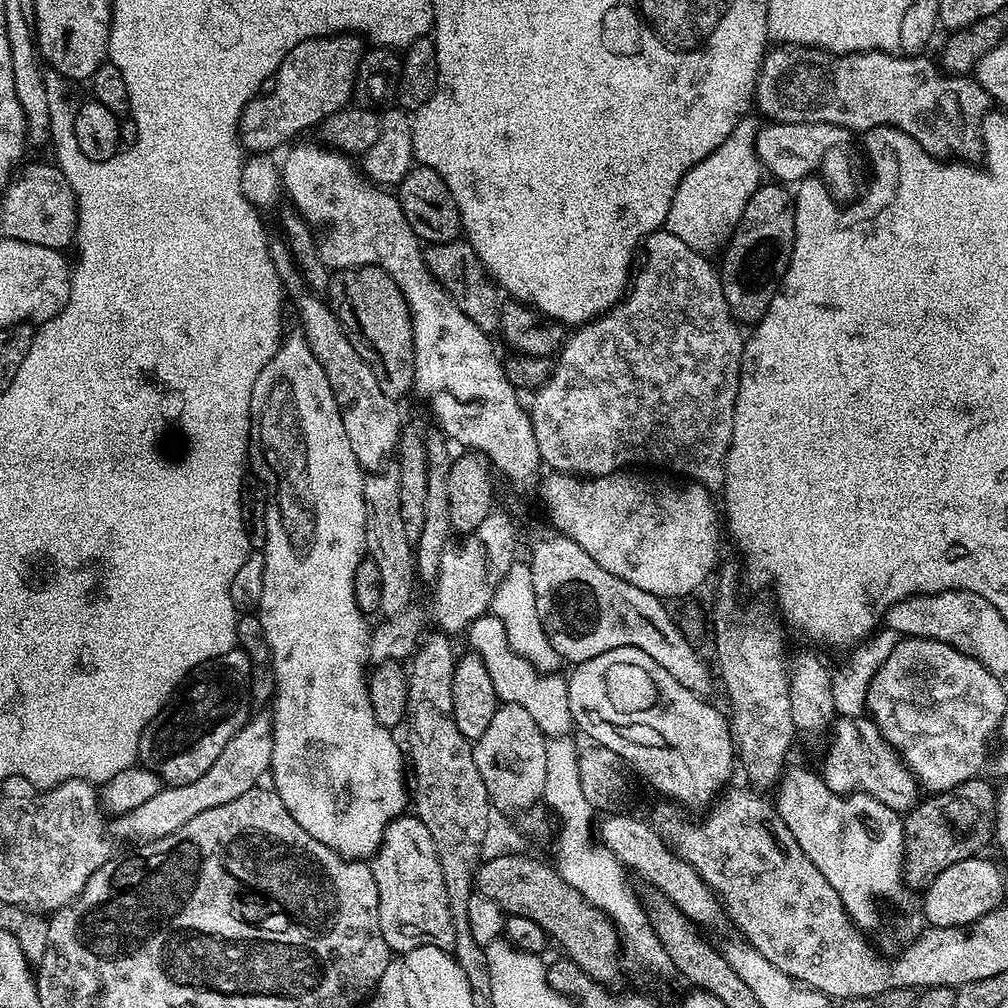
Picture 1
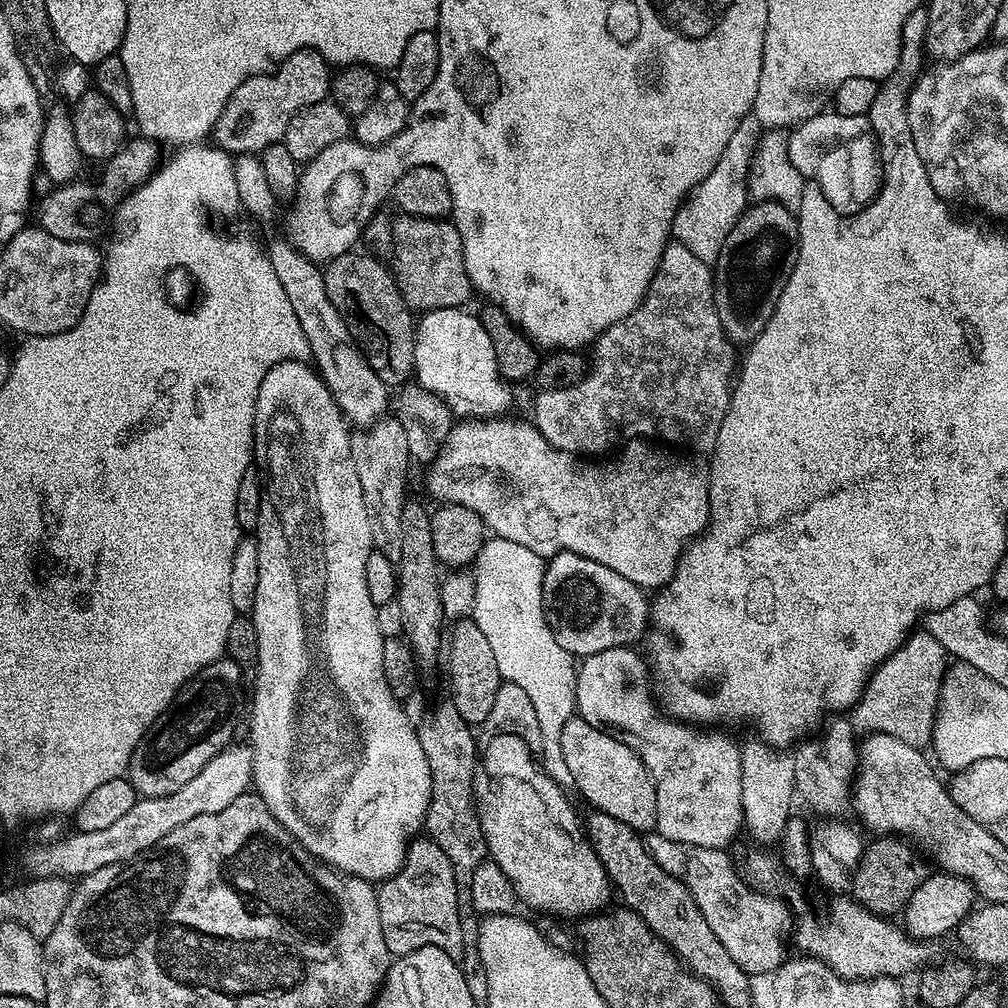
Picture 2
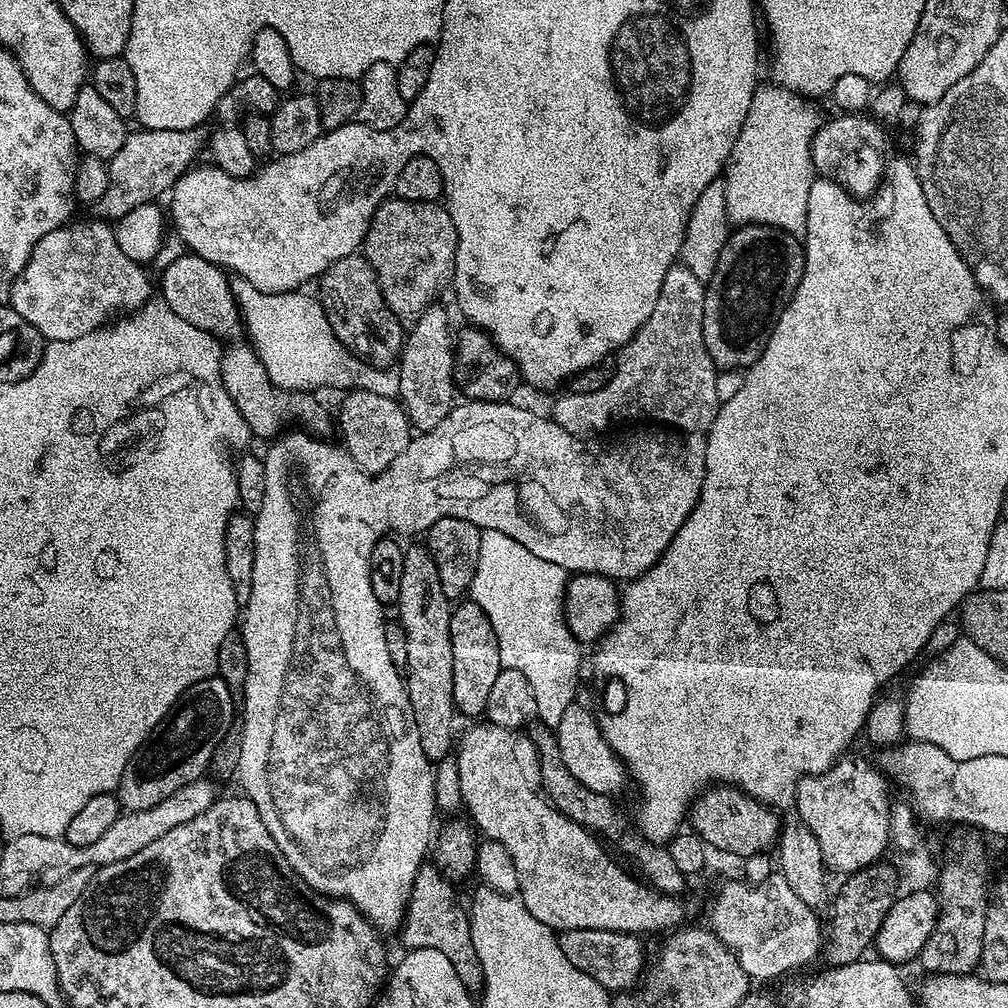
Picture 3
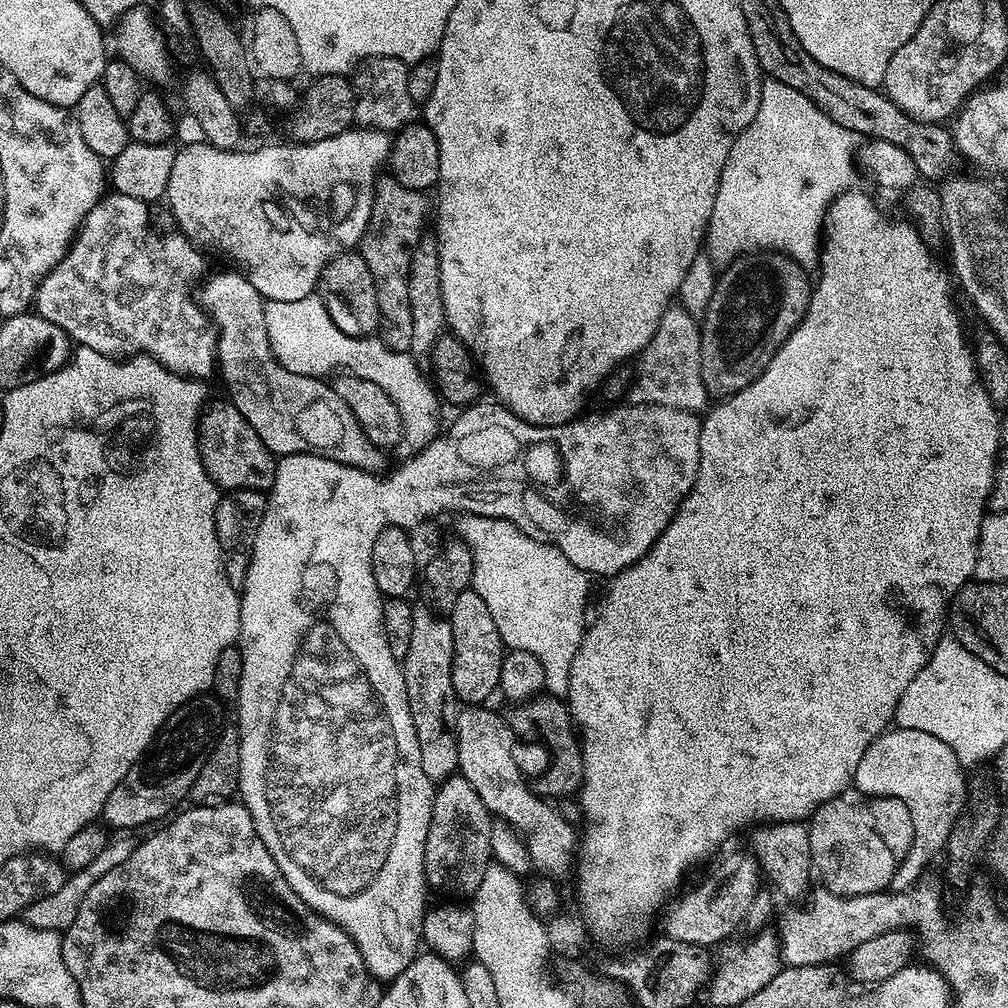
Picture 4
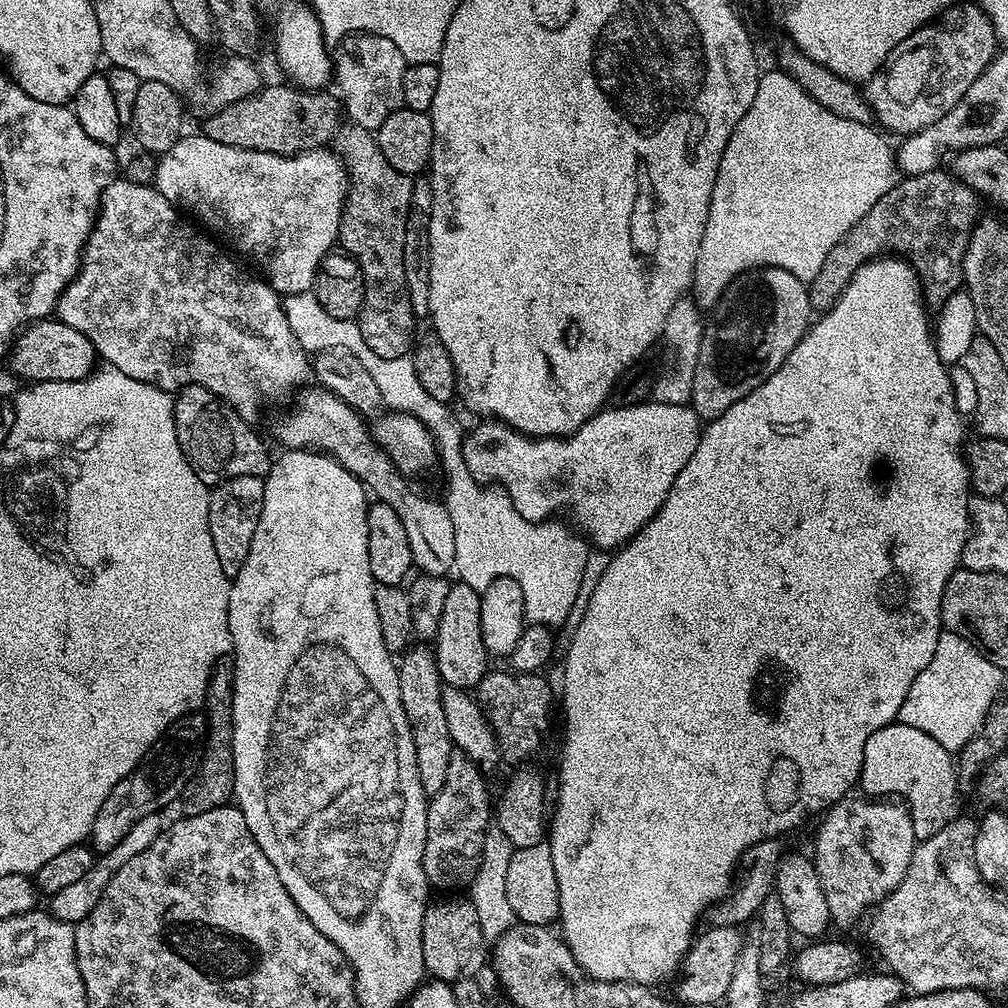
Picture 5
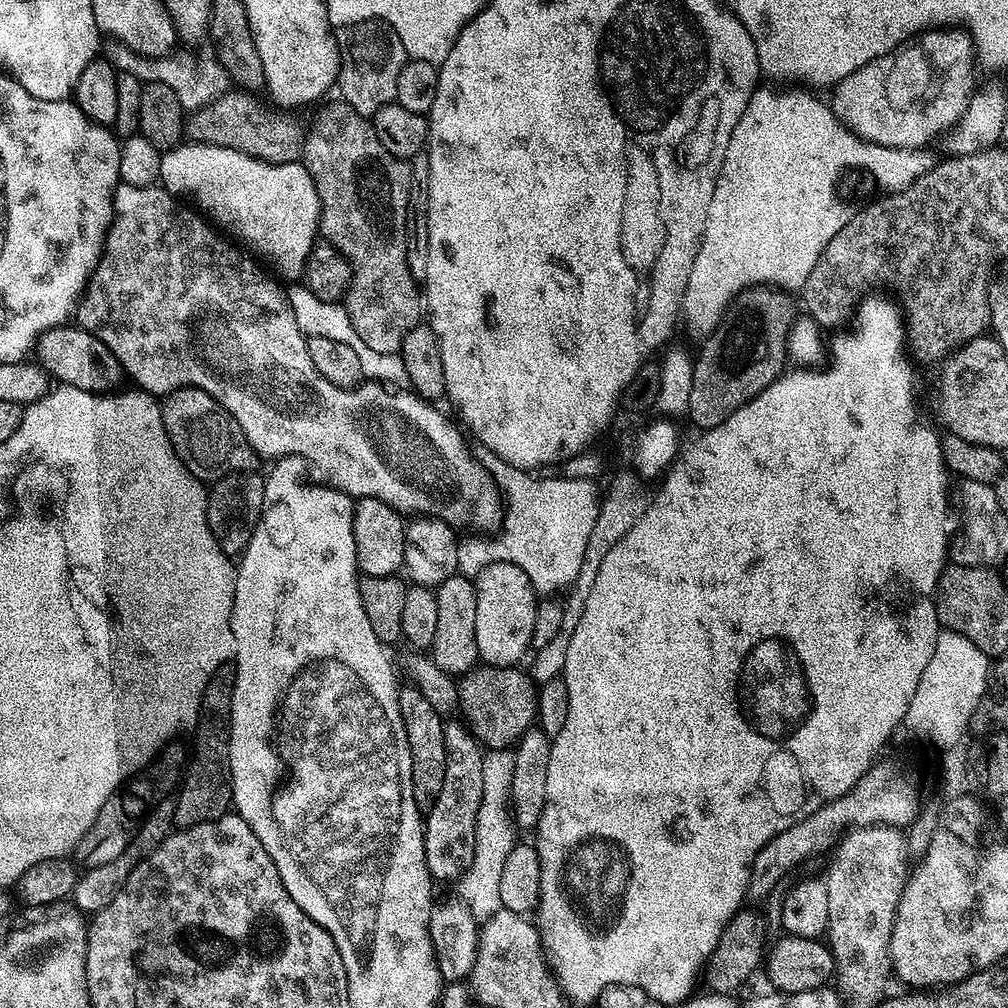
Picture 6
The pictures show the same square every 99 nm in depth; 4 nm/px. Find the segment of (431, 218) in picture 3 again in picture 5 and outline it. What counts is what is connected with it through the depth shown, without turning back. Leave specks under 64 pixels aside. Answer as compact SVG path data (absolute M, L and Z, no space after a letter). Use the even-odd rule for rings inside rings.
M348 122L341 127L334 137L334 151L348 171L348 196L344 200L344 213L340 219L338 244L347 255L356 259L366 281L358 317L360 333L366 346L370 346L370 350L374 350L378 358L402 358L409 355L414 347L412 331L418 324L418 318L410 306L410 294L406 290L406 270L402 258L402 246L406 246L406 218L413 211L414 180L413 177L394 170L394 166L386 162L386 154L382 154L375 135L357 124Z

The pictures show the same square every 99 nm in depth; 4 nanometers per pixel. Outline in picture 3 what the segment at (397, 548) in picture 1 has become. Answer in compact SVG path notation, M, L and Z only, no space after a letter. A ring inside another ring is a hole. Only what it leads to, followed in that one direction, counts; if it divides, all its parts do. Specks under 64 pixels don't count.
M361 388L349 391L345 396L348 397L340 404L340 420L338 416L338 432L340 428L344 435L343 447L348 449L363 472L385 472L390 462L394 462L394 458L398 458L398 454L406 450L410 439L410 425L408 415L404 413L404 405L399 399Z

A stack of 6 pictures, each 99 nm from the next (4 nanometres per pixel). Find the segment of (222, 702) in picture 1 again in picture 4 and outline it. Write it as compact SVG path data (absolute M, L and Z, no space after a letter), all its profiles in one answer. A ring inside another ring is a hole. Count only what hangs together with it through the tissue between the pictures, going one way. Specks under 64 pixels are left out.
M215 695L196 696L174 710L170 718L166 718L156 739L152 741L151 751L134 762L126 778L122 778L122 782L118 782L114 790L110 790L110 798L106 798L102 813L103 823L109 829L140 828L151 820L163 821L177 811L176 803L189 795L202 764L206 762L226 723L222 705L224 704Z

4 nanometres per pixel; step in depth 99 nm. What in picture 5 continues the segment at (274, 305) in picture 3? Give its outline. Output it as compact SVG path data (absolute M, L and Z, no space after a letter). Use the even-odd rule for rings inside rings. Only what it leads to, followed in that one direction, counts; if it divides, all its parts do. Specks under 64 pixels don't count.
M315 291L299 292L293 296L283 297L284 313L290 322L290 330L294 330L294 338L304 351L309 354L315 354L322 350L331 348L345 348L350 350L370 370L370 378L374 378L374 383L378 385L378 390L382 394L384 404L391 411L405 412L414 417L422 426L426 426L428 433L436 442L439 457L442 464L449 469L449 473L456 474L464 468L464 449L462 447L462 432L460 436L460 424L452 417L452 408L447 404L438 402L427 390L422 390L422 382L418 382L418 370L414 370L414 362L411 355L402 358L378 358L360 333L360 325L356 320L339 320L330 314L318 302Z

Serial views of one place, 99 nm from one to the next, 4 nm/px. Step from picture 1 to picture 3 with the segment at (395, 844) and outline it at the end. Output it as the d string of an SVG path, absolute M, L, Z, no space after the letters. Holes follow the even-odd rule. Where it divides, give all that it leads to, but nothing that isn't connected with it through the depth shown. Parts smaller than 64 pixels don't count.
M435 863L423 864L414 878L414 886L408 896L408 911L404 914L404 923L398 936L404 939L405 949L429 948L446 954L446 958L450 958L450 966L454 966L458 978L462 978L466 990L476 994L484 987L484 975L474 942L470 938L468 912L465 905L463 908L456 901L455 890L454 884L440 873Z

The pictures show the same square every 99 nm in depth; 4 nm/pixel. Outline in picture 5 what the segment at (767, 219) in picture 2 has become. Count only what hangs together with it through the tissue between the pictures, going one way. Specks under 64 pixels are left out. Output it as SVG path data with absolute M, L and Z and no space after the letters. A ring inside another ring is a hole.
M757 268L728 285L711 316L701 340L690 401L704 422L726 414L734 402L746 398L778 371L790 350L807 334L814 309L805 281L781 268Z

